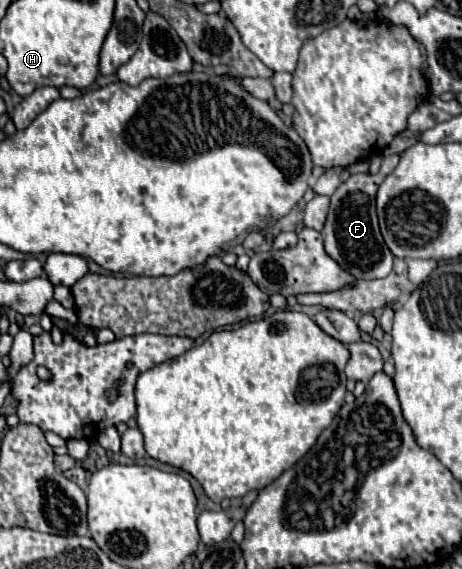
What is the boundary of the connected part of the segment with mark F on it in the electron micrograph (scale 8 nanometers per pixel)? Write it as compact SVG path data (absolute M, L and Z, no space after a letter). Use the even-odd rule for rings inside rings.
M400 155L384 157L378 173L374 173L374 175L372 173L354 173L332 195L328 219L322 229L324 247L326 247L326 253L330 257L334 257L342 265L342 269L346 269L356 279L378 279L378 277L386 277L392 271L394 255L386 247L380 227L378 227L376 191L378 191L378 185L386 179L386 175L390 175L394 171L398 161L400 161Z

